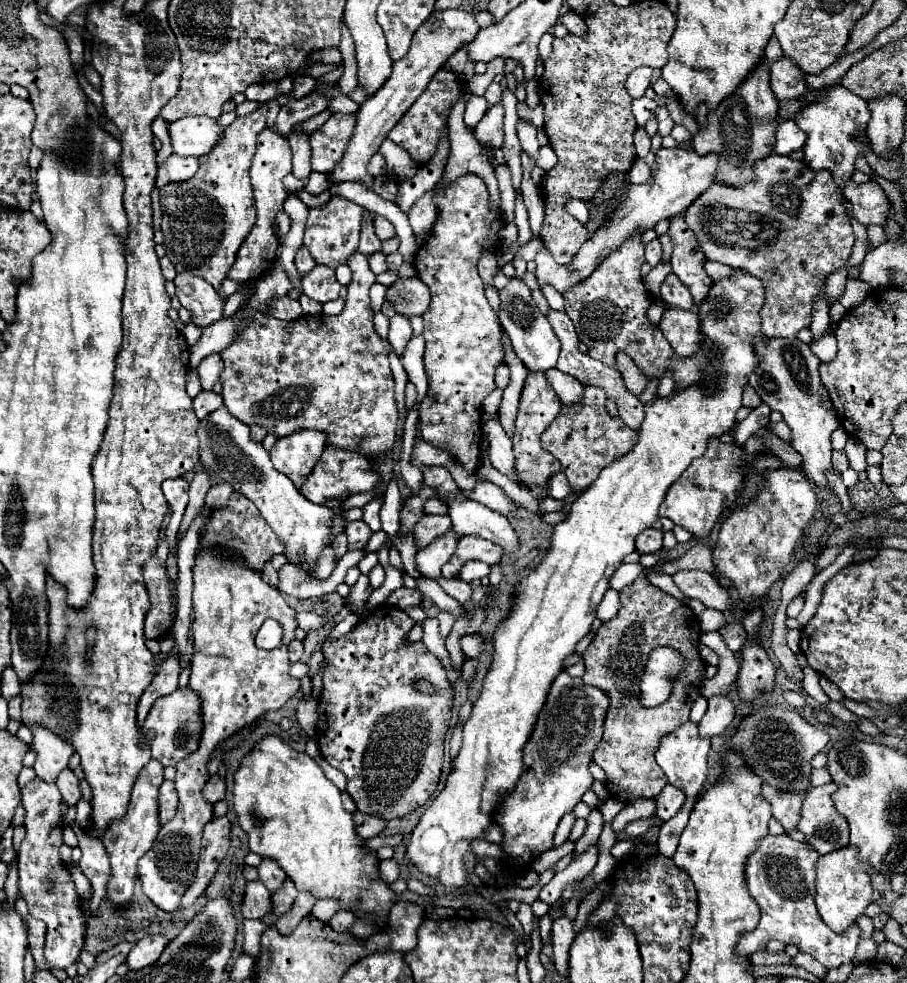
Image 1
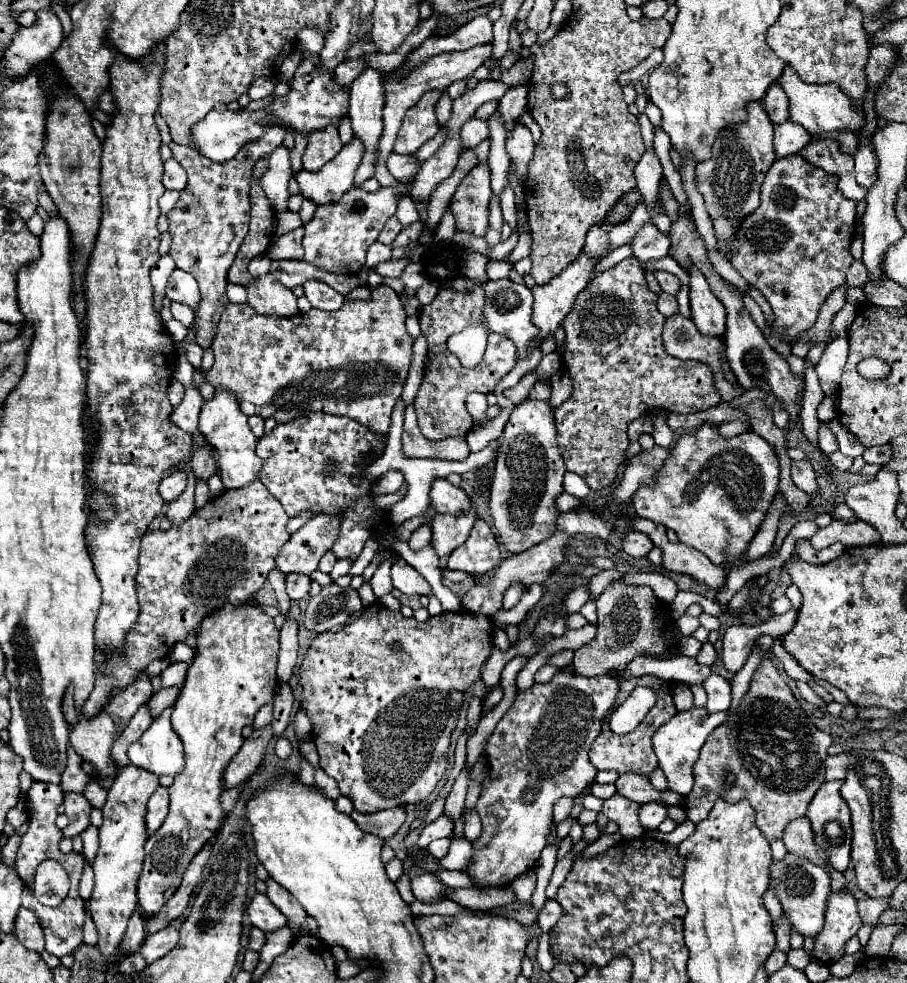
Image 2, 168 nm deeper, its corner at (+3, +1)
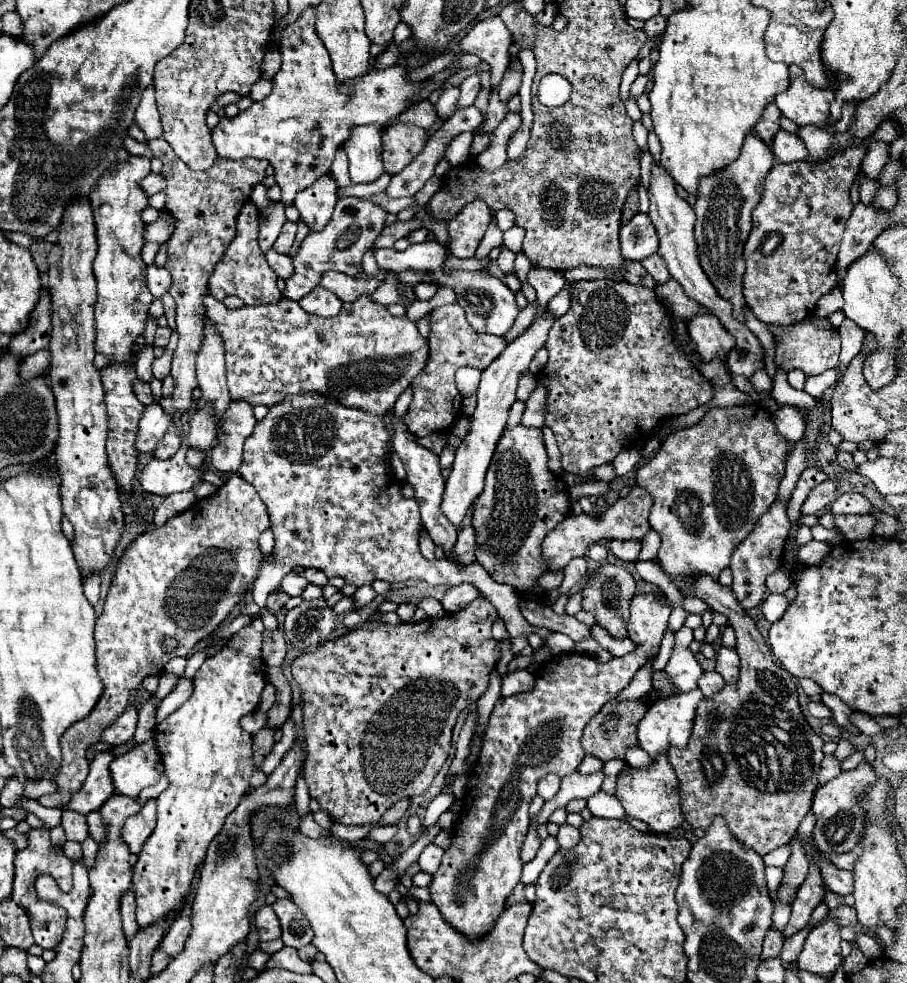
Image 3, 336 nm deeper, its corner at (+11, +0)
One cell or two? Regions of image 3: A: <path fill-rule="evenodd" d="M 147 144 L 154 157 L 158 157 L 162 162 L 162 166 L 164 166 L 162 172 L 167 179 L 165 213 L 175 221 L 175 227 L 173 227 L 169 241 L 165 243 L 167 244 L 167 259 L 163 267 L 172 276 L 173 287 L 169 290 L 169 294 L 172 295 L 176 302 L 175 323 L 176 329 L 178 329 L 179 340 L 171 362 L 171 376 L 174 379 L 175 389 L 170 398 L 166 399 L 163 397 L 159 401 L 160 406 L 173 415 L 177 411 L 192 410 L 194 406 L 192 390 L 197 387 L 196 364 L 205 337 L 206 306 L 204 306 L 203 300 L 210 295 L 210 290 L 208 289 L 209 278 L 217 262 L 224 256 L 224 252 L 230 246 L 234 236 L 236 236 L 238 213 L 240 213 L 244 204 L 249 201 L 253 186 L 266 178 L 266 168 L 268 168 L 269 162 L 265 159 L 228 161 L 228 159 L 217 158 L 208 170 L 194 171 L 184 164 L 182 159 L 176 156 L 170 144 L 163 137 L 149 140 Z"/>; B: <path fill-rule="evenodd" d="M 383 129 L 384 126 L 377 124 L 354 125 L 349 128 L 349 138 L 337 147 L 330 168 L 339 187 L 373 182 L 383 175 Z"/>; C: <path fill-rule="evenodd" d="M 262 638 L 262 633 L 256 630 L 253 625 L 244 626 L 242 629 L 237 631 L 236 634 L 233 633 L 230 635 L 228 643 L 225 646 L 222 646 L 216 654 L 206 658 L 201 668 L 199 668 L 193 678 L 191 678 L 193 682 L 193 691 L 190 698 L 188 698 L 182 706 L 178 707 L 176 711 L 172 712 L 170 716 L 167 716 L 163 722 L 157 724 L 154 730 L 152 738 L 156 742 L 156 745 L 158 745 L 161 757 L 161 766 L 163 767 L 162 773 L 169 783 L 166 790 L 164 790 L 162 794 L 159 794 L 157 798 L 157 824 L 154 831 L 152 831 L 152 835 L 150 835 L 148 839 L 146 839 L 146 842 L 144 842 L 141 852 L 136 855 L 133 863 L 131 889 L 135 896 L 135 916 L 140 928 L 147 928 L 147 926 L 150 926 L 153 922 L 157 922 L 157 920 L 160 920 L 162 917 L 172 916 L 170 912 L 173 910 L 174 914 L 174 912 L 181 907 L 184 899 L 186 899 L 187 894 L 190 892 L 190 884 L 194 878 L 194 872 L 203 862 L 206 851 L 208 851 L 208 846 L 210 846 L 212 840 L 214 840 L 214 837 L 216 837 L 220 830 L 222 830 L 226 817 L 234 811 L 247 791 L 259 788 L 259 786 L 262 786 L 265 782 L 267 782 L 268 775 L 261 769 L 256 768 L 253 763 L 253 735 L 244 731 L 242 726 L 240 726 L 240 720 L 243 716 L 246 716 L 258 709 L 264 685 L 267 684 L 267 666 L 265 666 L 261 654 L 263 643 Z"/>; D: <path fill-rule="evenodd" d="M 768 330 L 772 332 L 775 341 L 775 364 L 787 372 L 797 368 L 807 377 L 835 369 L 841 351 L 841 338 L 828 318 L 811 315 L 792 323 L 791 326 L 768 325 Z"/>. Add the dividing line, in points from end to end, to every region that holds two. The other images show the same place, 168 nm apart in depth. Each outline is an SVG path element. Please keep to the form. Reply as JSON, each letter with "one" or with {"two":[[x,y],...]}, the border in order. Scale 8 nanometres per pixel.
{"A":"one","B":{"two":[[341,144],[348,163],[348,176],[352,182]]},"C":"one","D":"one"}

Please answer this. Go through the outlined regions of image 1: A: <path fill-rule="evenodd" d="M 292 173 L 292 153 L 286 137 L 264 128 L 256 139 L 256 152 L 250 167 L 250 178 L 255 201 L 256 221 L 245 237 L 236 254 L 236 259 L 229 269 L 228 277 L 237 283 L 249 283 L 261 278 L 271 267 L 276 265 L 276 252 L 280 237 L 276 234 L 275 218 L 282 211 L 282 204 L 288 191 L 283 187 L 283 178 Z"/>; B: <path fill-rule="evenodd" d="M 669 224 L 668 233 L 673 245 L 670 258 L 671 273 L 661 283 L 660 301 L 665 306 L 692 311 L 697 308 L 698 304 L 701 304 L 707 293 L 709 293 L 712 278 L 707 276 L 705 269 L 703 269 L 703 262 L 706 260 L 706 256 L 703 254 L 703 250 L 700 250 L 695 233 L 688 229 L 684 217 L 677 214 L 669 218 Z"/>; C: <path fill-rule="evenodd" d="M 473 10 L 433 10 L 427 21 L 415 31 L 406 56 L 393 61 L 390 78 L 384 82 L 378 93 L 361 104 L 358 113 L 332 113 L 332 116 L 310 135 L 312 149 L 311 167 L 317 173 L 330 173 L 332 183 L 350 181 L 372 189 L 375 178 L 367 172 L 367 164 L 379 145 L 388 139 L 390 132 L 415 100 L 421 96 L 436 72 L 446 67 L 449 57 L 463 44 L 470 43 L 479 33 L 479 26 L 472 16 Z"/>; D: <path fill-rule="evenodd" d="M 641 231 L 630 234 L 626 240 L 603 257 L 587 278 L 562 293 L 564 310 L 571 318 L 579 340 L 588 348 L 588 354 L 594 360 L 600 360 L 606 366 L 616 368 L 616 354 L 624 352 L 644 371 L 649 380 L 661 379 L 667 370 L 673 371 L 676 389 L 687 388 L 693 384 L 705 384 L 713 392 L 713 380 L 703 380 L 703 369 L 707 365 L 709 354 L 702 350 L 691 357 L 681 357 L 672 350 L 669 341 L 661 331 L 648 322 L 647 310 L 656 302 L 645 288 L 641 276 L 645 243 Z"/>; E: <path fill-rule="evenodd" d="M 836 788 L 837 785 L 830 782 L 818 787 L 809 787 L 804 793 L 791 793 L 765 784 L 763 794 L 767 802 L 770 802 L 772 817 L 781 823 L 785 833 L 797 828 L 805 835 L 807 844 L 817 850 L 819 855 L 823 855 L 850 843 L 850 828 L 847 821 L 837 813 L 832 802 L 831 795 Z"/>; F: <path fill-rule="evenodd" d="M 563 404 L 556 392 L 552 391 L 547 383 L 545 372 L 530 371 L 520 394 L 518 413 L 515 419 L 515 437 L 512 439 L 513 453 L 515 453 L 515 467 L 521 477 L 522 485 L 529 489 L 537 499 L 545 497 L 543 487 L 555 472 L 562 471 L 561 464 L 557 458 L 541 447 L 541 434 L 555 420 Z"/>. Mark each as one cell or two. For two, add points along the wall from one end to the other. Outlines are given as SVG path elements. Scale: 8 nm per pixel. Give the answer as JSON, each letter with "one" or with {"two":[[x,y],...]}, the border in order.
{"A":"one","B":{"two":[[671,271],[687,288],[693,302],[697,305]]},"C":{"two":[[358,113],[355,116],[355,125],[342,158],[330,172]]},"D":"one","E":{"two":[[804,793],[800,810],[796,827]]},"F":"one"}

